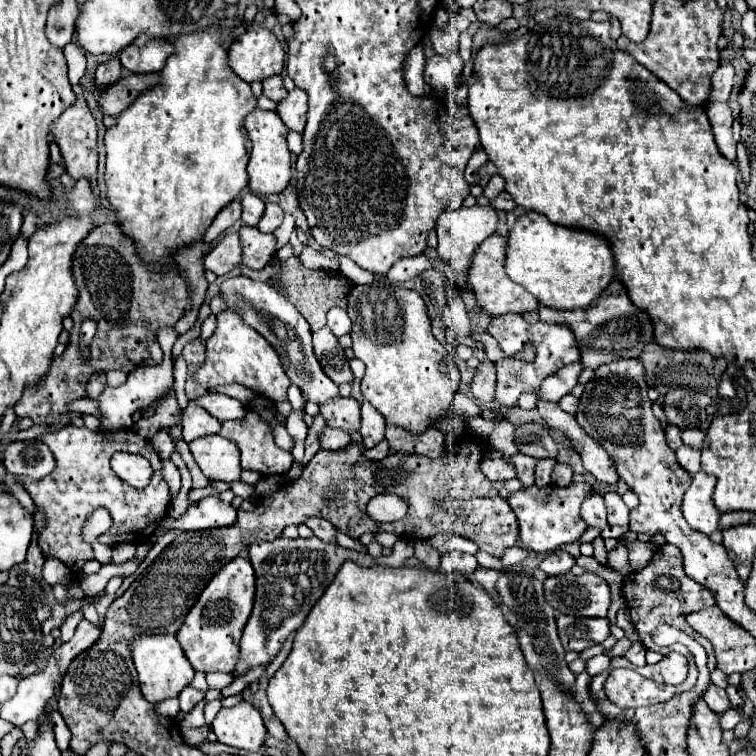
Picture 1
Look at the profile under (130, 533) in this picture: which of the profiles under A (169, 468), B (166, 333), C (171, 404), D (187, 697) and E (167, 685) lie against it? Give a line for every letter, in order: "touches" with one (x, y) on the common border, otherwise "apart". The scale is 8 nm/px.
A: touches (165, 480)
B: touches (115, 430)
C: touches (137, 431)
D: apart
E: apart

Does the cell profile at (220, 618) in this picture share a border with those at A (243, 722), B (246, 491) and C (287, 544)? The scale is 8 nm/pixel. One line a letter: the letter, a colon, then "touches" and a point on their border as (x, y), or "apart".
A: apart
B: apart
C: touches (249, 615)

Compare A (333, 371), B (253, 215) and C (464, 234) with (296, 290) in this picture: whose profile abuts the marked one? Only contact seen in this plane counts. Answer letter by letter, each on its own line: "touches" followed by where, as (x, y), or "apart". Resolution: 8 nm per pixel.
A: touches (318, 328)
B: apart
C: apart

